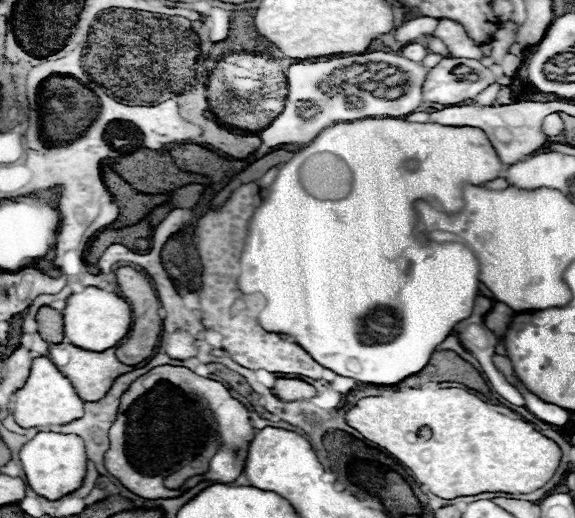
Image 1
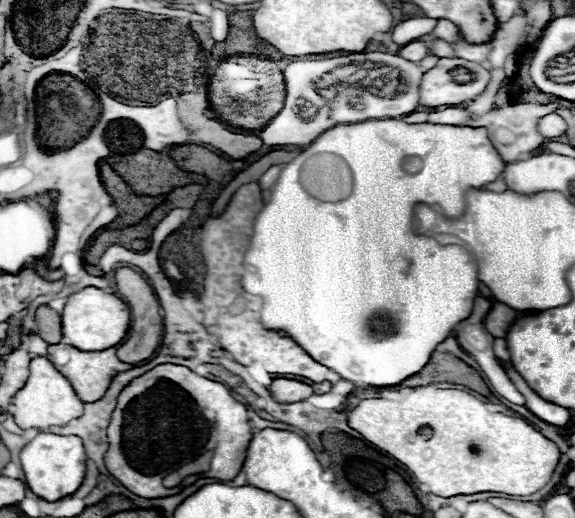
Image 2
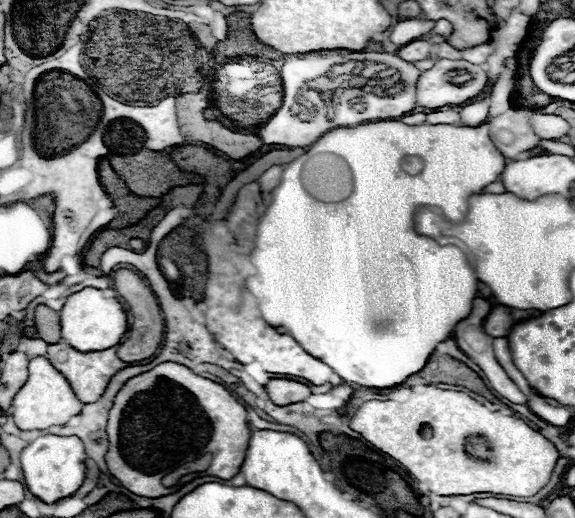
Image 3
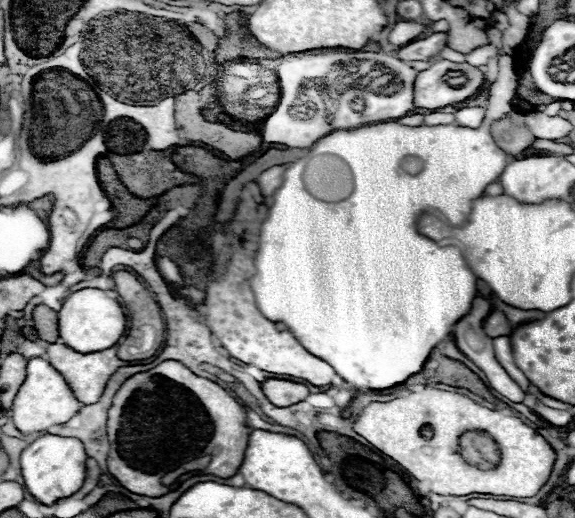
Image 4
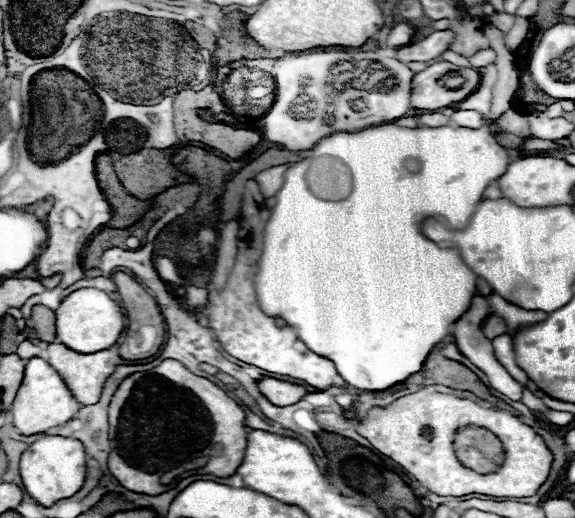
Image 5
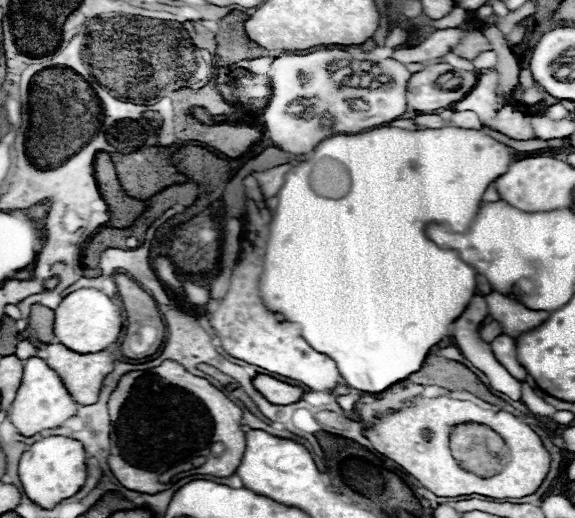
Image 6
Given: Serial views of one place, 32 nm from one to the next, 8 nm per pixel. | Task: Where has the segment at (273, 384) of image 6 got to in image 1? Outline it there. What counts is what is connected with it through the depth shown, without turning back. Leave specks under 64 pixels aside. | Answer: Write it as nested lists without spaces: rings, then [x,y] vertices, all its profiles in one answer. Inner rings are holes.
[[[278,378],[274,384],[274,396],[282,402],[294,402],[294,400],[306,400],[316,394],[314,386],[302,382],[302,380],[290,380],[290,378]]]

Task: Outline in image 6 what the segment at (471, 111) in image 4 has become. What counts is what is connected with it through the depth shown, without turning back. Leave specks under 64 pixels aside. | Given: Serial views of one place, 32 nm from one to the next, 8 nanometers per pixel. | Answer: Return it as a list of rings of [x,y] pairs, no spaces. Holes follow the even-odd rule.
[[[470,111],[457,112],[456,126],[466,129],[479,130],[483,127],[477,115],[472,114]]]

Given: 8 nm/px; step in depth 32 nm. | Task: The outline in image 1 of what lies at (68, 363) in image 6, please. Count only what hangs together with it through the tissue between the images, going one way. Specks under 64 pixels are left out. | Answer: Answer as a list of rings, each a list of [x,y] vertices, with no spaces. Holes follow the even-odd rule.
[[[50,344],[48,348],[48,358],[54,362],[54,366],[74,384],[74,390],[78,392],[78,396],[82,396],[84,402],[90,400],[100,400],[102,396],[106,396],[106,392],[110,390],[110,384],[122,374],[122,372],[130,372],[134,368],[122,364],[116,358],[116,346],[104,350],[104,352],[88,352],[82,348],[76,348],[72,344]]]

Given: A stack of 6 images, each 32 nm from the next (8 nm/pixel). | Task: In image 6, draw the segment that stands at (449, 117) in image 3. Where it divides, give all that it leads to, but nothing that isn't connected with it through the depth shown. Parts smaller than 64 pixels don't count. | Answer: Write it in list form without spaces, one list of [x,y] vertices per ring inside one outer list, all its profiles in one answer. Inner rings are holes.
[[[420,114],[414,118],[414,124],[418,128],[442,128],[444,120],[438,114]]]

